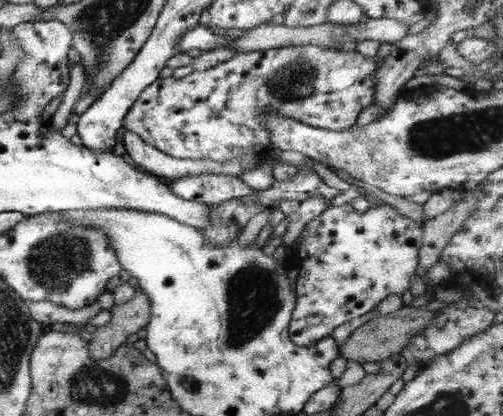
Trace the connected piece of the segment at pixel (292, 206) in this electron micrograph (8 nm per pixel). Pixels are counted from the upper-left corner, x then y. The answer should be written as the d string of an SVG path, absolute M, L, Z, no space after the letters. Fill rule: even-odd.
M313 196L307 200L276 200L273 207L285 213L288 221L287 232L283 234L283 247L293 244L302 235L304 227L331 206L331 200Z

